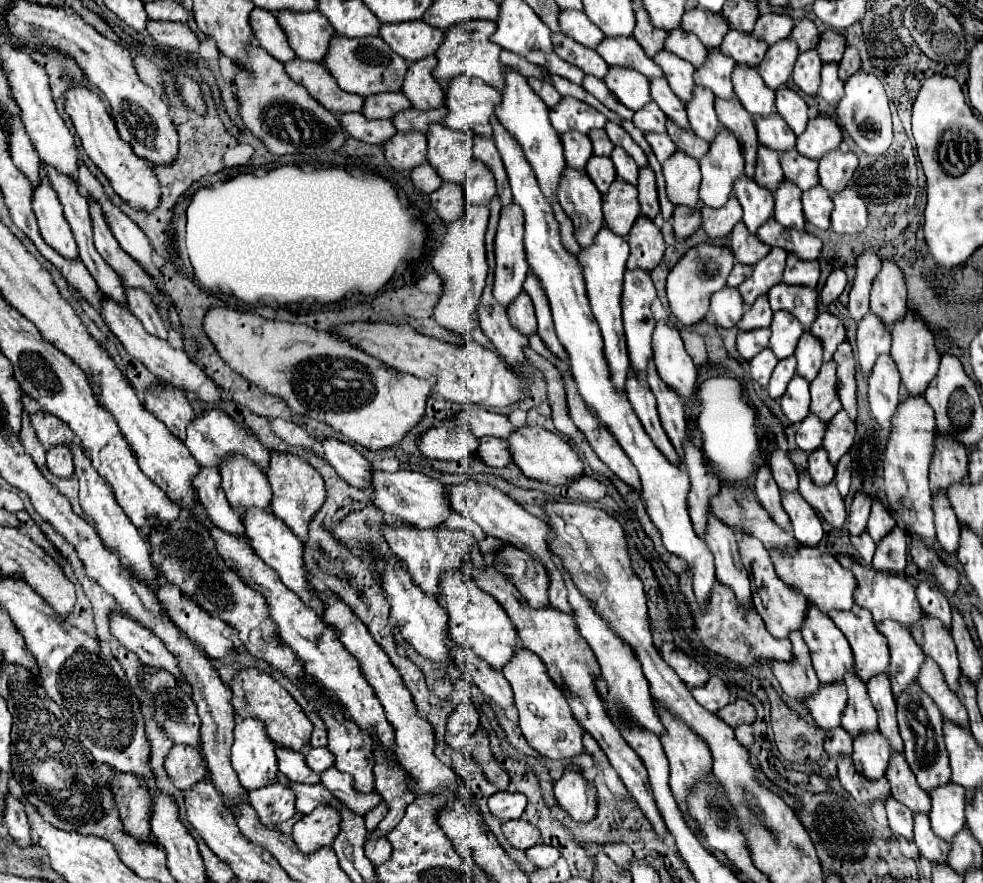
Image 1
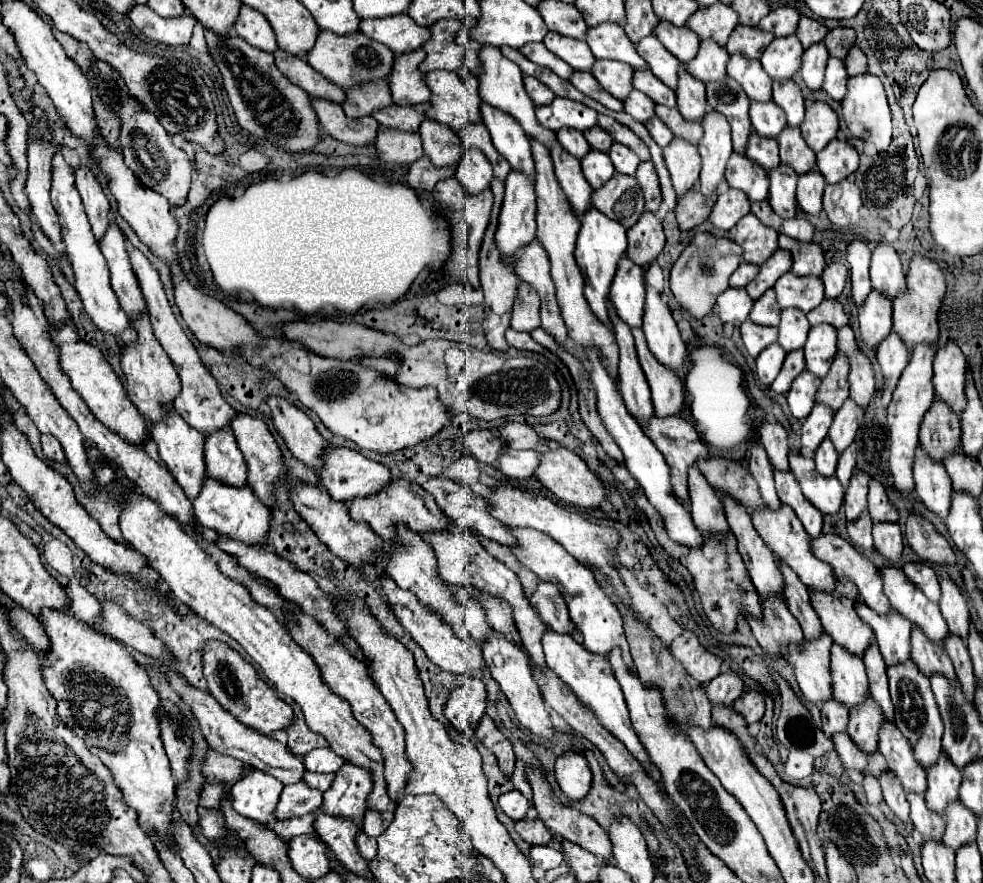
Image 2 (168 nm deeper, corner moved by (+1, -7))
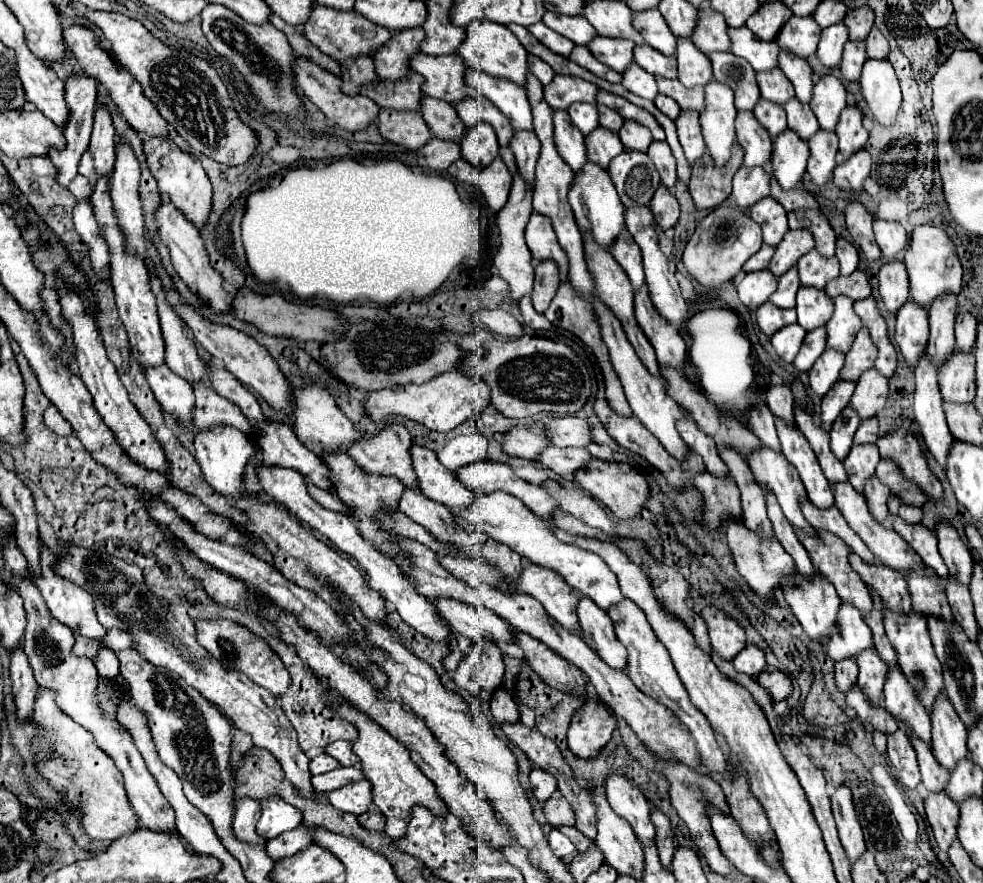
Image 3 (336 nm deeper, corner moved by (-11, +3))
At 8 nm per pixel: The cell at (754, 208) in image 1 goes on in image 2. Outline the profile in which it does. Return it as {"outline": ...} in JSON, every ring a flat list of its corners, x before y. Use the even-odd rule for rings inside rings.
{"outline":[[732,155,726,167,726,181,732,189,740,189,748,195,750,203,768,199,768,173,756,163,748,161,748,157]]}

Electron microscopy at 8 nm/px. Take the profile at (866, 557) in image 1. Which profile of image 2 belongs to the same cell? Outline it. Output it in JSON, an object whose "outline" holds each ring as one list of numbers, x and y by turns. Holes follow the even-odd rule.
{"outline":[[864,511,864,515,860,515,860,519,848,523,848,537,852,541,852,545,862,551,864,555,874,551,874,543,872,543,872,521,868,511]]}

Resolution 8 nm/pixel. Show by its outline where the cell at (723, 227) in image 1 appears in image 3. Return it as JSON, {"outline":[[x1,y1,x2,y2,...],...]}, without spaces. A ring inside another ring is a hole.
{"outline":[[740,167,734,175,732,199,740,209,750,209,760,199,768,197,770,173,766,169,746,169]]}

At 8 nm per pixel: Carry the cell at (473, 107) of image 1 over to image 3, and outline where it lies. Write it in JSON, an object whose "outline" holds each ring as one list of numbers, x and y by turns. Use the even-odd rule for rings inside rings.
{"outline":[[414,53,408,61,414,73,420,73,424,81,424,95,442,99,446,103,456,103,468,97,472,91,466,85,466,65,456,53,430,57,424,53],[462,97,462,99,452,99]]}

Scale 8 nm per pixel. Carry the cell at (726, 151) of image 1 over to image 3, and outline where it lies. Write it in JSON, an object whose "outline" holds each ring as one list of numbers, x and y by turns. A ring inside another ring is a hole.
{"outline":[[712,79,704,87,704,97,706,97,706,105,704,105,706,109,704,109,704,113,700,113,702,135,708,145,710,155,714,157,716,165,720,167,730,159,730,149,736,139,734,93,732,93,732,89,728,89,728,85]]}

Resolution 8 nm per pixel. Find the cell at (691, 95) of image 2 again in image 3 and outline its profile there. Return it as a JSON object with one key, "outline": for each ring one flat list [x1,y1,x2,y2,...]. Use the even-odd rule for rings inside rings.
{"outline":[[676,39,676,57,678,57,678,81,686,87,706,85,712,79,712,63,704,53,696,49,692,41]]}

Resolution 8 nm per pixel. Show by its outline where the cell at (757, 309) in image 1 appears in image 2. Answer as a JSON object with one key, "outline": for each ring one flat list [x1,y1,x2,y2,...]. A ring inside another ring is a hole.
{"outline":[[768,289,760,299,754,301,754,307,748,315,748,319,756,325,768,325,776,327,780,321,780,307,776,305,776,295,772,289]]}

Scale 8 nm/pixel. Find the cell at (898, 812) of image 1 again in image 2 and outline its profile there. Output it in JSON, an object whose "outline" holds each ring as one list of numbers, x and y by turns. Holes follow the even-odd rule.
{"outline":[[888,771,880,777,880,785,884,791,884,801,886,805,892,809,892,813,902,821,902,823,910,823,910,807,906,801,906,793,900,787,898,779]]}

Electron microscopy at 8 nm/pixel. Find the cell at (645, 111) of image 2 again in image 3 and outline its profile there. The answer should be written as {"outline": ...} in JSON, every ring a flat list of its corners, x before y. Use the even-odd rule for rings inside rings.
{"outline":[[636,63,628,65,628,71,622,73,622,85,628,91,632,91,632,93,636,93,636,95,640,95,644,99,654,99,658,95,654,77]]}

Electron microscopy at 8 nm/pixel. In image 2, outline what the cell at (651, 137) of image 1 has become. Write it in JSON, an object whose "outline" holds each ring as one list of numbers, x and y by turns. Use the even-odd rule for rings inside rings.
{"outline":[[652,117,652,119,646,123,646,129,648,129,648,133,652,135,652,139,658,143,660,149,668,147,668,143,674,139,674,135,670,133,670,129,668,129,658,117]]}

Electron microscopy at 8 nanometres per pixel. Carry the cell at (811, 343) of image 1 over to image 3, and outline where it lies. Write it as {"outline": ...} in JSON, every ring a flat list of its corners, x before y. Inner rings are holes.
{"outline":[[838,295,834,299,836,303,836,311,832,315,832,319,826,325,828,331,828,347,834,347,842,353,846,353,856,337,856,333,862,327,860,317,854,313,854,301,846,295]]}

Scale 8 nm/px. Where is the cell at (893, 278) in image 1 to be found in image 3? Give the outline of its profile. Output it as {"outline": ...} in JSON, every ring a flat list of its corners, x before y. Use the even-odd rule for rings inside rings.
{"outline":[[874,219,874,235,876,235,876,243,878,243,882,255,886,257,886,261,898,259,908,245,906,243,906,231,896,221]]}

